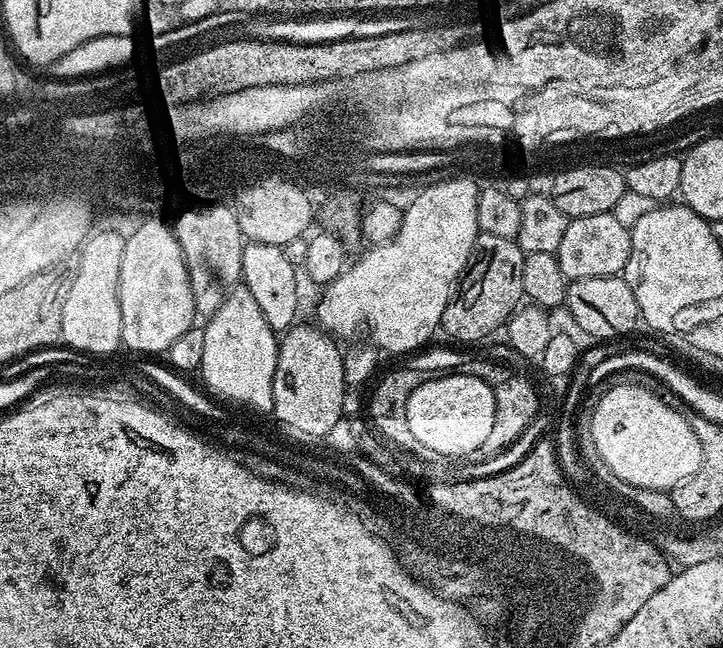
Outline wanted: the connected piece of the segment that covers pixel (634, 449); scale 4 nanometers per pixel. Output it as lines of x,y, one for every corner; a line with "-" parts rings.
640,382
633,383
616,384
609,392
599,393
593,410
591,447
594,452
596,448
615,479
629,483
630,486
671,493
700,469
702,446
698,442
698,434
690,430
687,415
666,406
666,402
662,402
652,388

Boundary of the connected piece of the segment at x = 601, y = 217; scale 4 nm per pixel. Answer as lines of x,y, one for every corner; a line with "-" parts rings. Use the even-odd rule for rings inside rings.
603,212
569,219
566,234
562,234
562,246
558,246
555,254
558,266
562,266
562,274
571,282
578,278
621,275
631,249
630,229
622,226
612,212

